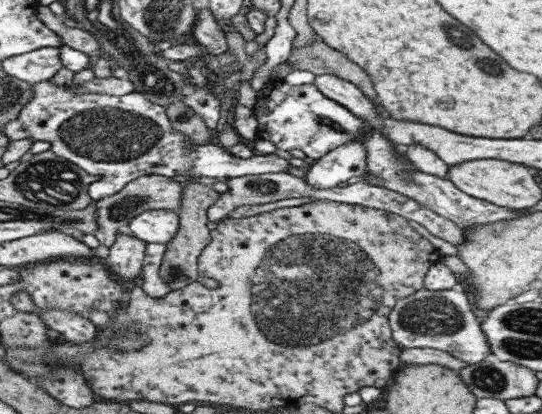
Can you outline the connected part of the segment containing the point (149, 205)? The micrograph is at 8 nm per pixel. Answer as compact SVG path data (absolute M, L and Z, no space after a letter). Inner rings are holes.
M143 175L141 178L131 181L121 192L94 202L98 226L94 234L95 239L101 245L109 247L113 243L115 233L124 230L133 217L142 213L141 211L147 211L147 209L169 209L169 211L173 211L172 213L177 214L183 195L184 187L178 180L172 181L171 178L162 176Z

